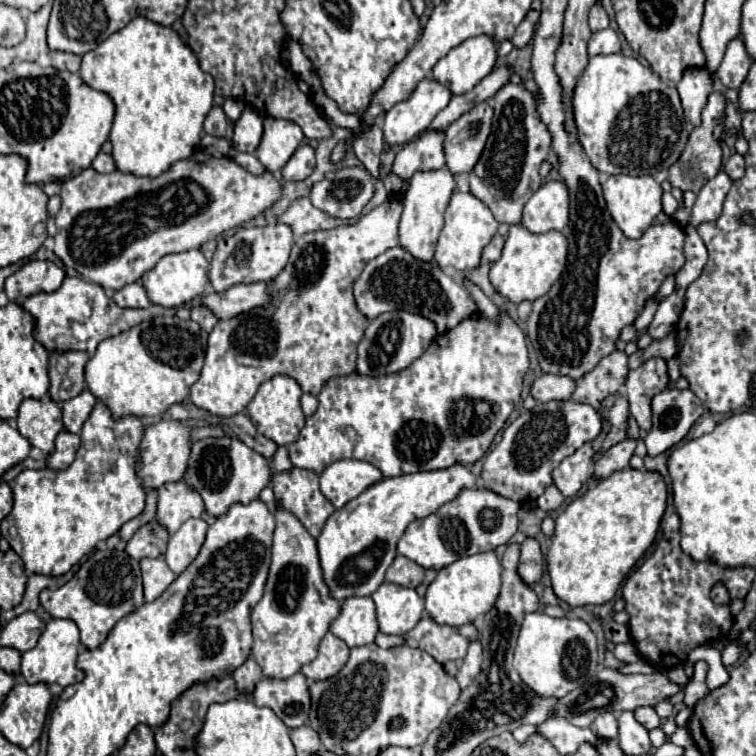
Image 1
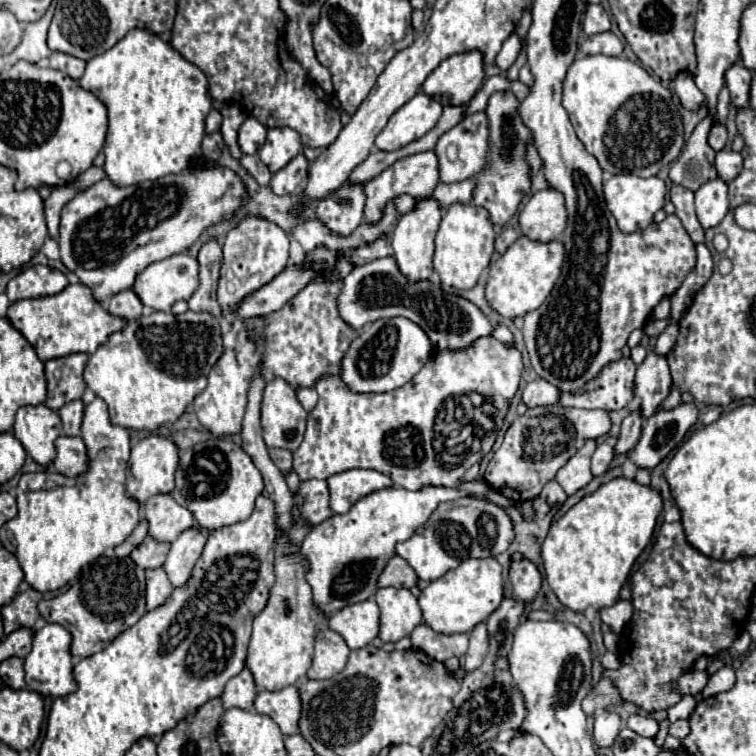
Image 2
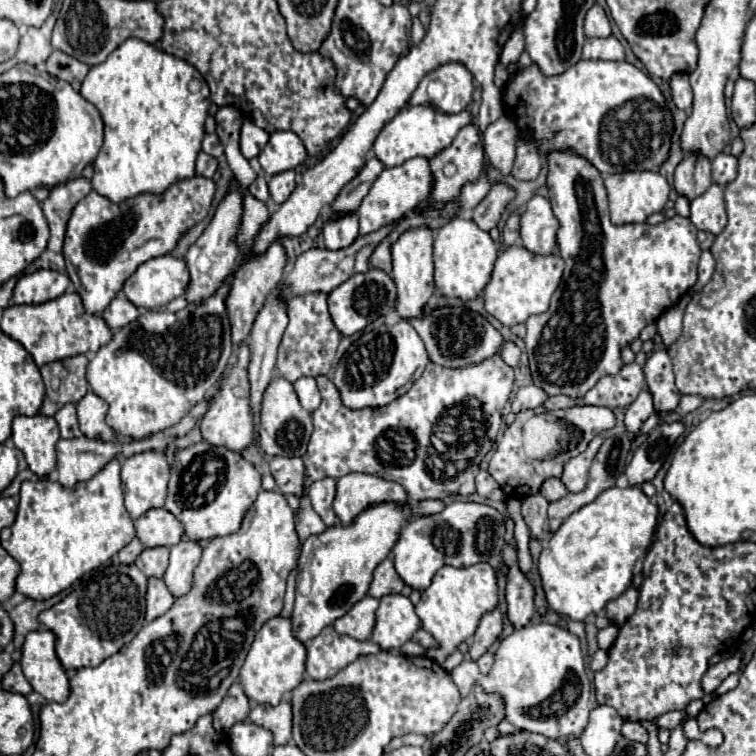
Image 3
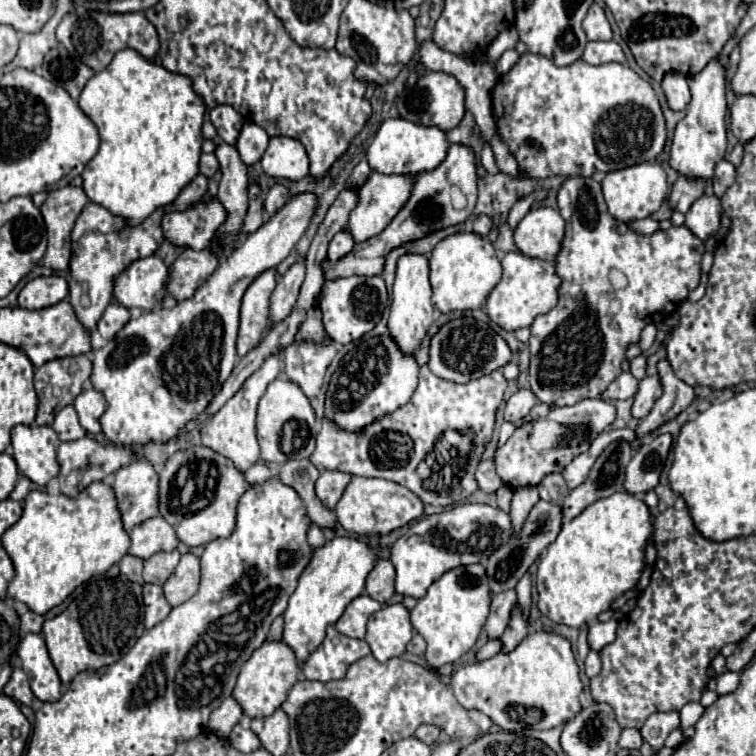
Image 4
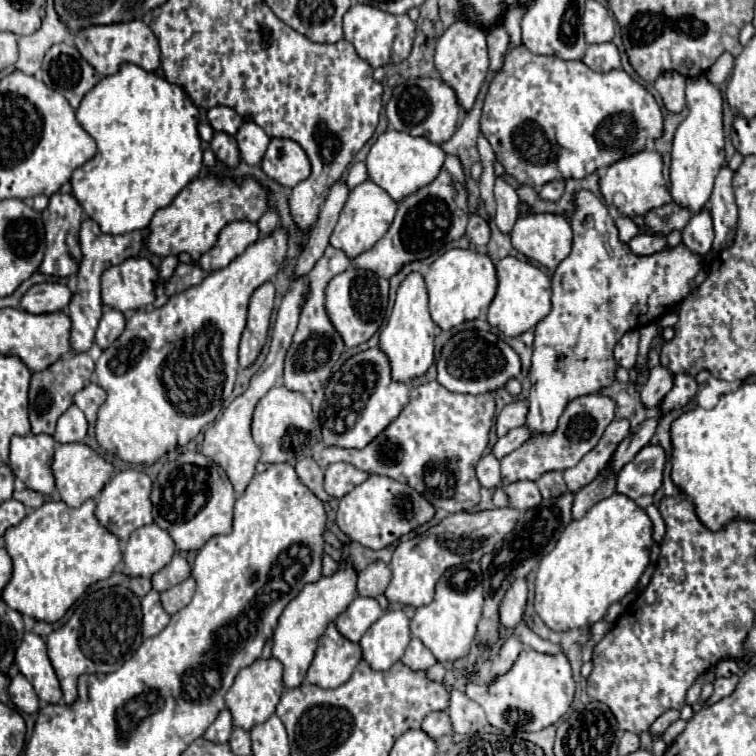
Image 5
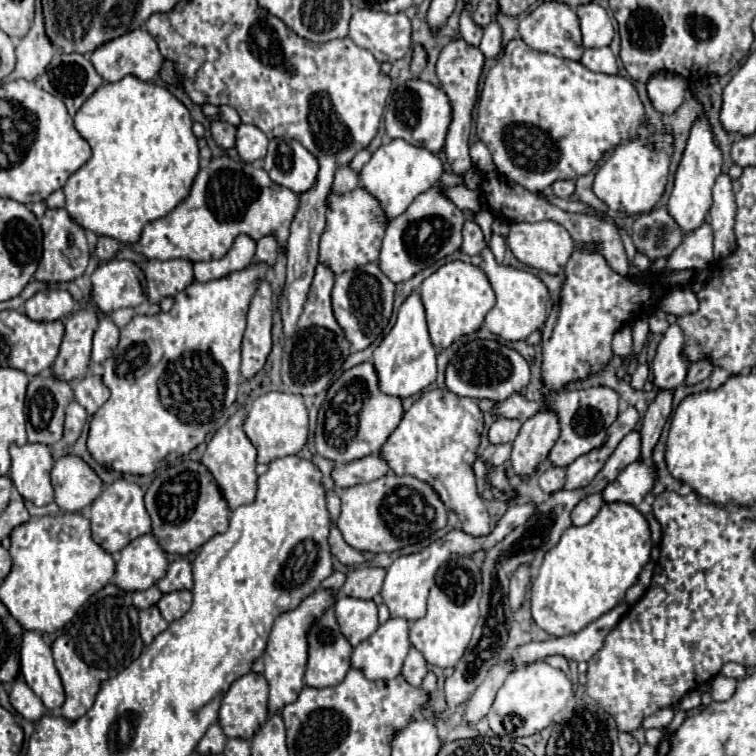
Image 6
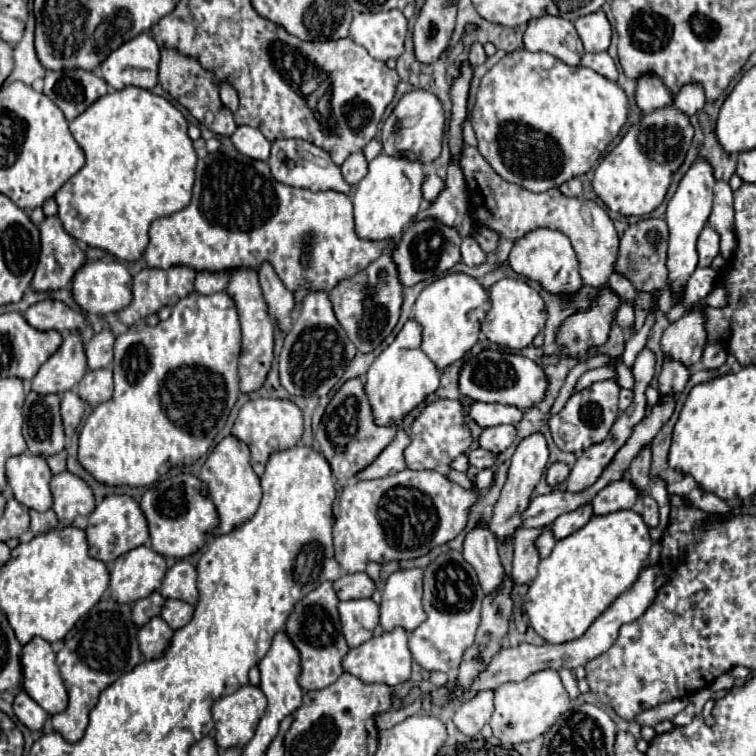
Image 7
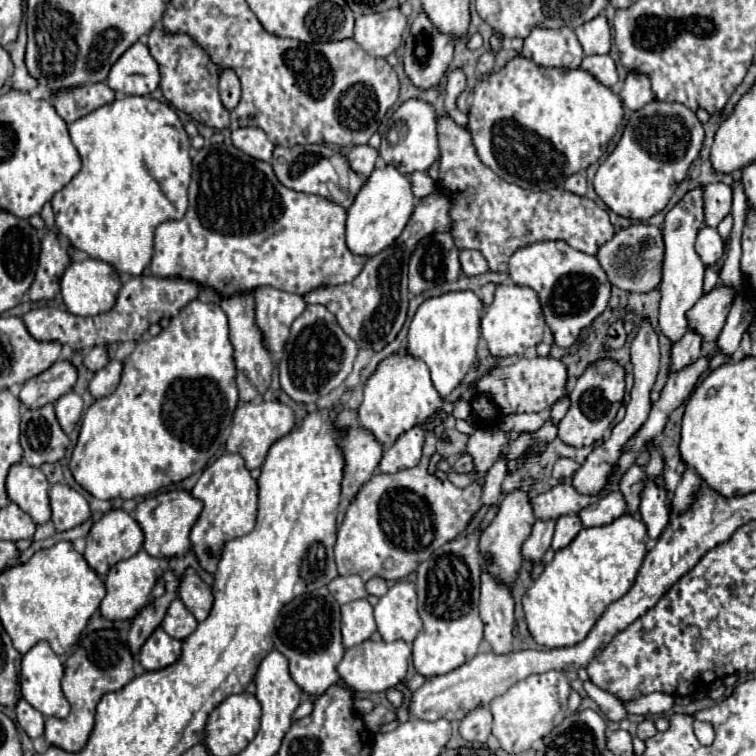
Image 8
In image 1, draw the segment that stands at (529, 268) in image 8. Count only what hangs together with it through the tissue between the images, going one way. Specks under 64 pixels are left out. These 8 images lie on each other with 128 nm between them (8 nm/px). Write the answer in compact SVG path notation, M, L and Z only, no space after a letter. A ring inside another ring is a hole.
M546 182L524 206L522 226L534 234L562 230L568 224L568 192L562 182Z

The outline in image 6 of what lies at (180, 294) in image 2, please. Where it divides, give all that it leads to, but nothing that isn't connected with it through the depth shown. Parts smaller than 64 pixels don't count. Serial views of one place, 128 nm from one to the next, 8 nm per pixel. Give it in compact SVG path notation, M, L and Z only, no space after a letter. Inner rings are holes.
M110 260L100 264L90 276L90 298L100 312L140 306L146 300L144 272L130 260Z

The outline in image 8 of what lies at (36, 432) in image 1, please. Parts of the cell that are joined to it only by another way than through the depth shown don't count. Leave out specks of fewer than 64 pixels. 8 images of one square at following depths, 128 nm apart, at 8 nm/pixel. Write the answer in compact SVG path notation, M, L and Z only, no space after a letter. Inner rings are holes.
M14 464L6 478L6 492L10 502L18 504L34 524L46 524L50 520L50 500L48 500L50 484L46 476L38 468L30 468L28 464Z

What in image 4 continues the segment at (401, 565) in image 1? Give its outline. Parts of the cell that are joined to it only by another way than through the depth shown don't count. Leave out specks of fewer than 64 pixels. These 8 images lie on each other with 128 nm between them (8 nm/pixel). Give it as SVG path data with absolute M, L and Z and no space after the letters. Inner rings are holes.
M378 560L374 564L366 578L366 592L382 604L394 594L394 566L390 560Z

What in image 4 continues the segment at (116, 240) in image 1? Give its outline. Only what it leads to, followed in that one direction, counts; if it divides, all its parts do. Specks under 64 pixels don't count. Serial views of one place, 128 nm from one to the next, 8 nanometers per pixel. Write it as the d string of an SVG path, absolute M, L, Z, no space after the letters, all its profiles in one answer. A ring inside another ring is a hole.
M198 174L182 192L180 196L164 208L158 208L154 214L150 214L140 226L126 226L124 220L112 216L106 212L106 208L88 202L82 214L78 216L74 230L72 230L72 260L70 260L70 276L68 276L68 286L70 286L70 304L74 308L74 314L78 322L84 326L86 332L96 330L96 322L100 320L102 312L112 300L112 280L134 260L152 256L154 250L164 242L162 228L160 228L160 218L166 210L186 210L192 204L196 204L208 190L208 180L206 176Z

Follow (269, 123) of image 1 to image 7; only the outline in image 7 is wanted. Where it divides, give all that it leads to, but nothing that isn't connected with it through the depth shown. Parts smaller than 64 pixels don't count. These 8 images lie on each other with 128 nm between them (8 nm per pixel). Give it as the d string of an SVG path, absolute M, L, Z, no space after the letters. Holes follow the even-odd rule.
M276 140L272 144L272 154L268 158L268 164L270 164L274 180L278 180L286 186L310 188L312 192L334 190L334 192L342 192L342 194L350 194L350 190L352 190L352 186L344 180L340 166L336 166L332 162L330 154L304 140Z

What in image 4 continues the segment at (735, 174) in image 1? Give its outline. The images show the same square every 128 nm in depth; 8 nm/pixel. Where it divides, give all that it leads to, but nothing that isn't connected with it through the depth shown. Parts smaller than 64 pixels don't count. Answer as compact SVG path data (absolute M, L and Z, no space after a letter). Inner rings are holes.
M722 160L716 168L716 178L714 178L714 196L722 198L724 192L730 188L730 184L734 184L734 174L736 174L736 168L728 162L728 160Z

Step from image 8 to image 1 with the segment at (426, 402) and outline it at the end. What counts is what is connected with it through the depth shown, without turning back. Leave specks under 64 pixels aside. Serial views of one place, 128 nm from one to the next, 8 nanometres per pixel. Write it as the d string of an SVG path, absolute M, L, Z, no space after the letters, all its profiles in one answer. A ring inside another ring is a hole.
M430 170L430 172L416 172L408 184L404 194L404 212L400 218L400 246L410 252L416 260L430 262L434 256L434 248L438 242L438 234L444 226L444 212L448 208L450 196L454 192L454 176L446 170Z

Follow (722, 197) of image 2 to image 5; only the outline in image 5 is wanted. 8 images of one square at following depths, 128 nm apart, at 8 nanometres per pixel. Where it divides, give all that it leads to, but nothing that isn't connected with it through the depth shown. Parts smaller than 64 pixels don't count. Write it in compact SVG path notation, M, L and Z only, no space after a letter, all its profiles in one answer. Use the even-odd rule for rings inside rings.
M702 210L700 214L694 214L690 218L690 224L682 230L682 244L690 252L698 256L706 256L712 248L712 240L714 240L712 220L710 220L710 214Z

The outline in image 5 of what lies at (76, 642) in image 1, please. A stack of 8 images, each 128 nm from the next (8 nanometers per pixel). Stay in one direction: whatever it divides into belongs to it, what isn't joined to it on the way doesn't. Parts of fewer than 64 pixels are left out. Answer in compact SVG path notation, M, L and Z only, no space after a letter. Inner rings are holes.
M26 632L20 648L16 650L16 666L26 676L26 680L34 686L42 704L58 704L62 702L62 688L46 654L44 640Z

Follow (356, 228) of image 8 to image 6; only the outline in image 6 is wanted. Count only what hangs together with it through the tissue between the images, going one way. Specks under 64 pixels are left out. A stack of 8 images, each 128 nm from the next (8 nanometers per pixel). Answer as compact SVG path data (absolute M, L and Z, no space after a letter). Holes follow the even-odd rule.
M392 140L372 154L370 162L360 172L360 180L362 188L380 202L386 222L392 222L396 216L406 212L406 208L416 200L416 196L438 184L442 170L442 162L436 154L426 152L426 148L406 144L404 140Z

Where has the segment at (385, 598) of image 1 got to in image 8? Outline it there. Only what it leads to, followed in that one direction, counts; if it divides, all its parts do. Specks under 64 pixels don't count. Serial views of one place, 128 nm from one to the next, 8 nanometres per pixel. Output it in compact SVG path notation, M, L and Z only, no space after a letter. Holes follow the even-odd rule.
M366 640L358 646L352 646L346 650L342 662L338 664L338 674L342 682L352 688L354 692L384 692L390 688L396 688L408 670L408 658L410 658L410 644L396 640L396 642L372 642Z

